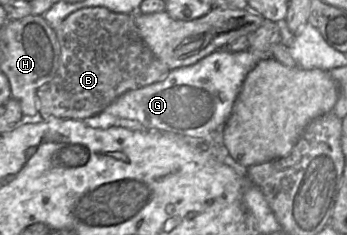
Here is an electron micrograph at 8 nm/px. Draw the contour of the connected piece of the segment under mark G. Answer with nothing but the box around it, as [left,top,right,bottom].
[103,49,259,138]

